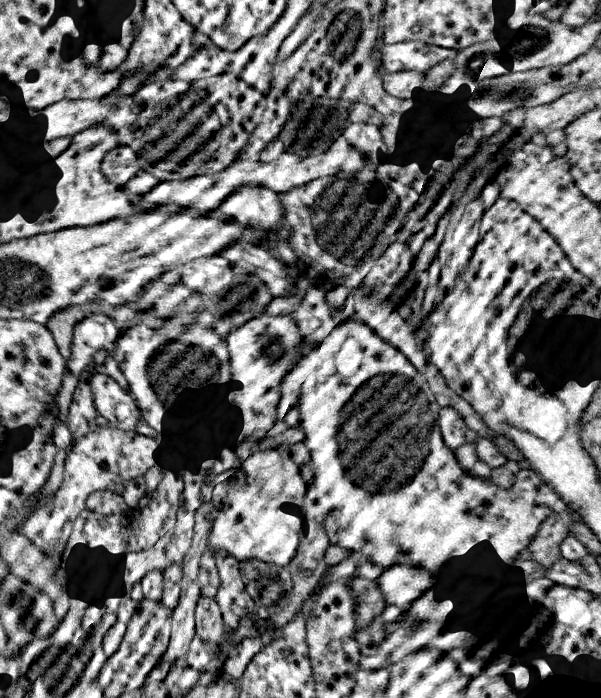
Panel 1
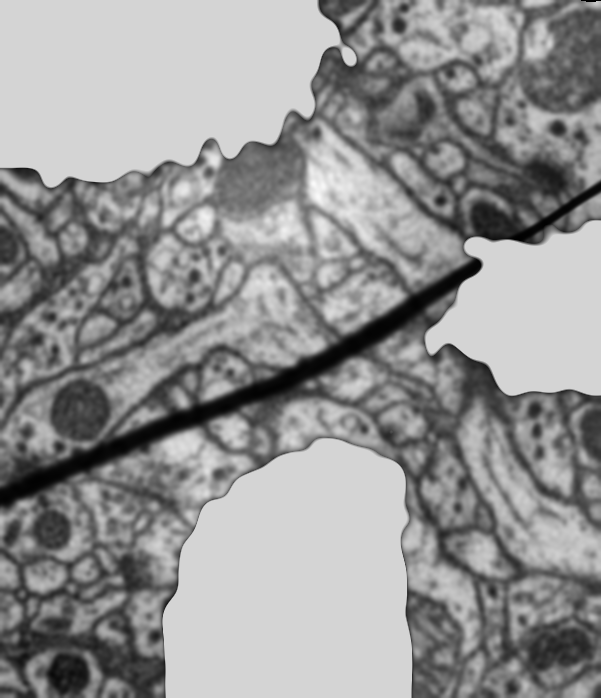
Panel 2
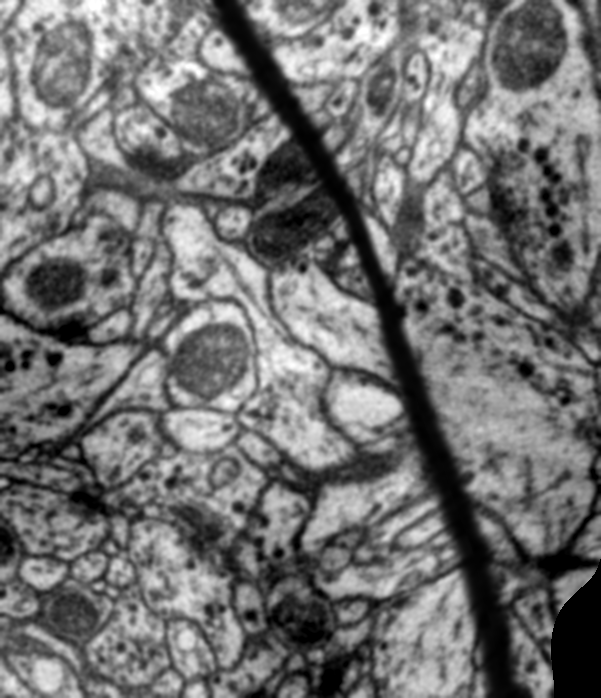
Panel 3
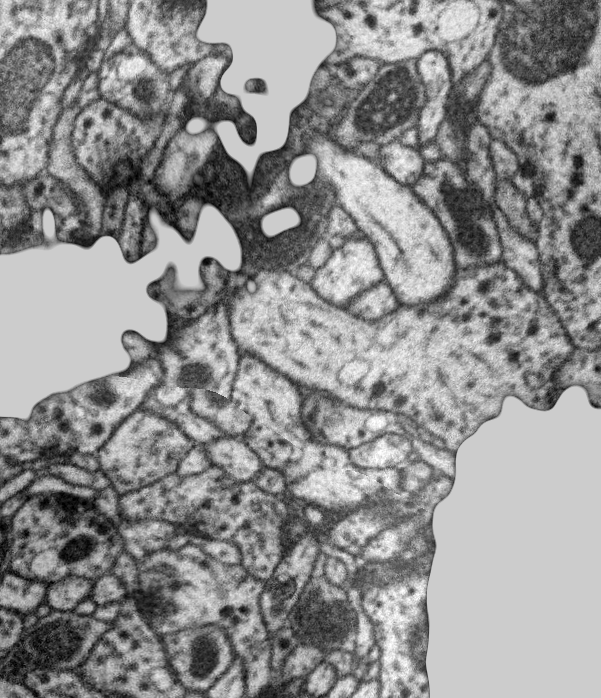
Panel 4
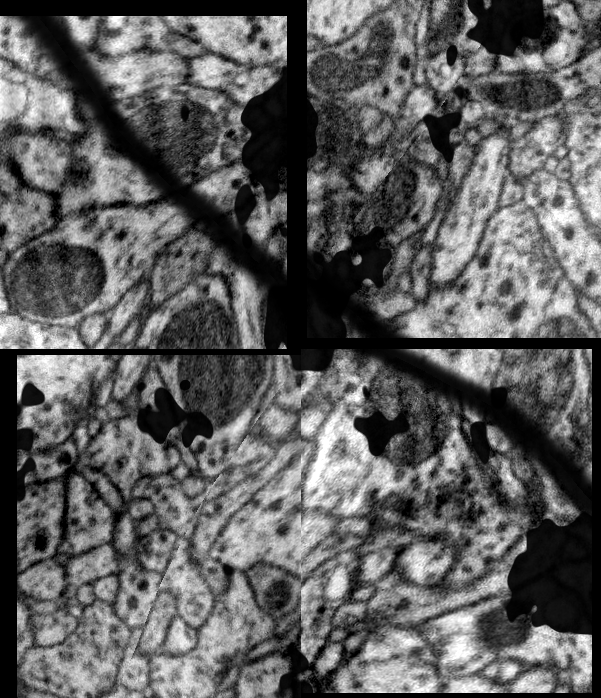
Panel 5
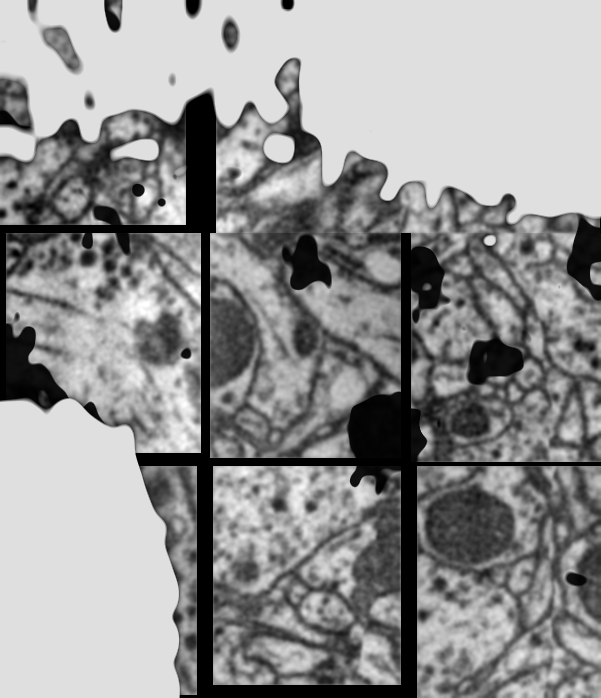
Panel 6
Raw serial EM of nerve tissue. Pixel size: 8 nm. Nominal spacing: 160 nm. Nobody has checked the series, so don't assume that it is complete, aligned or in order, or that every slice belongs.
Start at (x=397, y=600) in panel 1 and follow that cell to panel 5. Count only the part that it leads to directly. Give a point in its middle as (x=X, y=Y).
(x=430, y=562)

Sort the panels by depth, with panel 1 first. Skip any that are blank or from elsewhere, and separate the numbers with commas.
1, 5, 6, 3, 4, 2

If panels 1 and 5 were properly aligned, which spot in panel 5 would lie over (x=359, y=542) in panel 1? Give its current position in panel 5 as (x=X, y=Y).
(x=371, y=517)

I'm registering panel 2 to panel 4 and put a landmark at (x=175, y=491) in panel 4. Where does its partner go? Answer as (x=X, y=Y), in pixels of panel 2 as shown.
(x=137, y=459)

